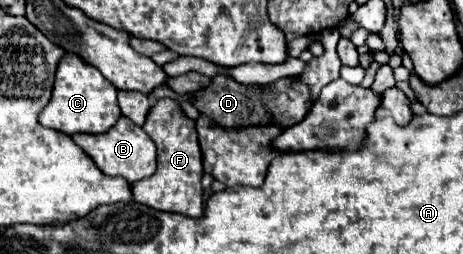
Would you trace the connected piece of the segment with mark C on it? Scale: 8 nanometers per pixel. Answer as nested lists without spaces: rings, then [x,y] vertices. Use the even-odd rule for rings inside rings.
[[[65,54],[57,66],[51,102],[39,114],[39,122],[63,134],[103,134],[119,120],[119,116],[117,92],[111,88],[111,82],[97,68],[91,68],[91,64],[83,64],[79,56]]]

